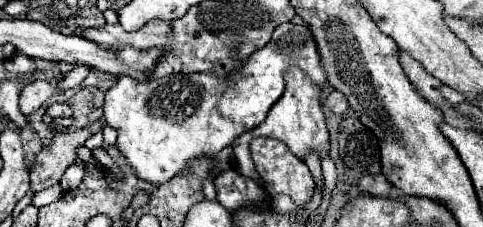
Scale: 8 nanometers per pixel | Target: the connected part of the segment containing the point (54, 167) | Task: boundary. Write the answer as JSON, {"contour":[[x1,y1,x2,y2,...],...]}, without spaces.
{"contour":[[95,120,93,124,73,130,73,132,59,132,55,134,49,148,41,150,35,156,35,164,31,170,31,190,39,192,47,186,53,186,61,180,63,172,75,162,77,148,85,144,85,140,103,128,103,120]]}

